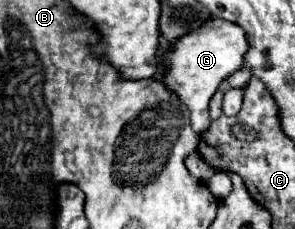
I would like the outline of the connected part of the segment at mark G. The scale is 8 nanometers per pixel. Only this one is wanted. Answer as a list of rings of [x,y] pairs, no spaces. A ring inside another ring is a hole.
[[[214,18],[206,24],[202,24],[198,30],[182,36],[172,46],[172,50],[166,54],[168,72],[166,72],[164,82],[188,106],[188,110],[192,114],[194,132],[200,134],[210,124],[210,110],[208,110],[210,98],[214,96],[218,86],[228,76],[232,76],[234,72],[238,72],[240,68],[246,66],[244,54],[248,52],[248,48],[250,46],[248,46],[248,40],[246,40],[246,32],[238,24]]]

